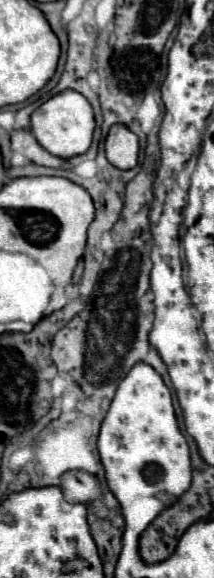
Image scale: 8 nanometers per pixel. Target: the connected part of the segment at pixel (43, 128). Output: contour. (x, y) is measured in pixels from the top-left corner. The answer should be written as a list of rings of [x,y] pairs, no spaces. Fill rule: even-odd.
[[[60,92],[44,102],[38,110],[34,110],[30,130],[38,144],[58,158],[74,158],[84,154],[90,148],[94,134],[94,114],[90,102],[84,96],[78,96],[78,92]]]

